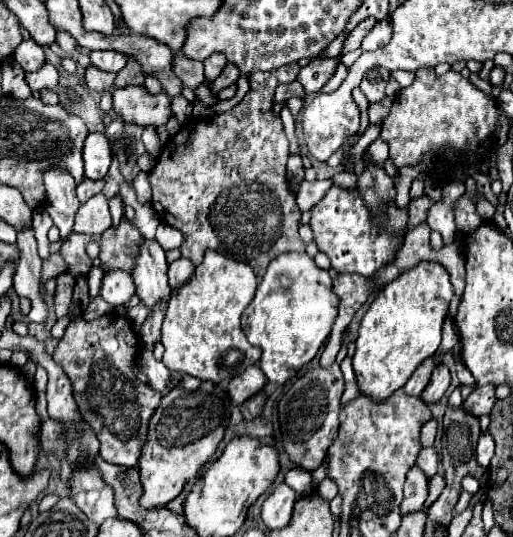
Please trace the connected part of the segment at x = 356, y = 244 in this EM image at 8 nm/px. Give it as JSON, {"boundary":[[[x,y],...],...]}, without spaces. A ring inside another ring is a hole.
{"boundary":[[[331,186],[329,192],[325,194],[325,198],[317,206],[311,208],[309,226],[313,228],[315,242],[317,242],[319,250],[329,256],[331,266],[337,272],[357,272],[361,276],[371,278],[377,268],[383,268],[389,262],[393,262],[395,252],[399,250],[399,244],[403,242],[401,234],[403,234],[405,224],[407,224],[407,212],[397,210],[395,204],[391,202],[387,206],[387,216],[389,216],[387,234],[393,234],[395,238],[389,238],[387,234],[379,234],[375,230],[375,226],[371,226],[369,212],[363,206],[363,200],[361,200],[357,190],[347,192],[343,188]]]}

